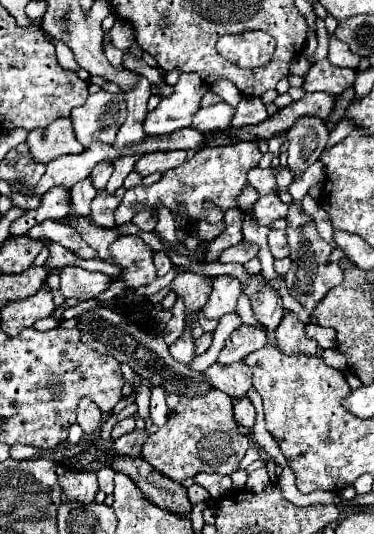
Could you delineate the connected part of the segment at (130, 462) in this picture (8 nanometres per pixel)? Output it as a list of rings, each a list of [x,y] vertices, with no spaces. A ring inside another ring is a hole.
[[[115,456],[111,466],[117,472],[127,474],[131,480],[135,480],[137,486],[141,486],[143,494],[151,498],[159,508],[175,510],[175,512],[191,512],[191,502],[187,498],[185,488],[179,482],[167,480],[167,476],[159,474],[147,460],[141,456],[137,458],[119,458]]]

